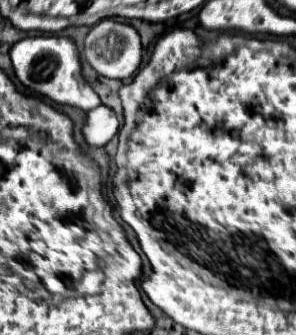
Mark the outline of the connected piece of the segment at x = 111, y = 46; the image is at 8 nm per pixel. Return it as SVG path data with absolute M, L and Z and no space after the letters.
M112 18L100 20L86 36L84 42L84 56L90 62L90 66L106 78L118 78L118 80L128 80L140 66L142 58L142 48L140 48L140 34L136 32L134 26L116 22Z

